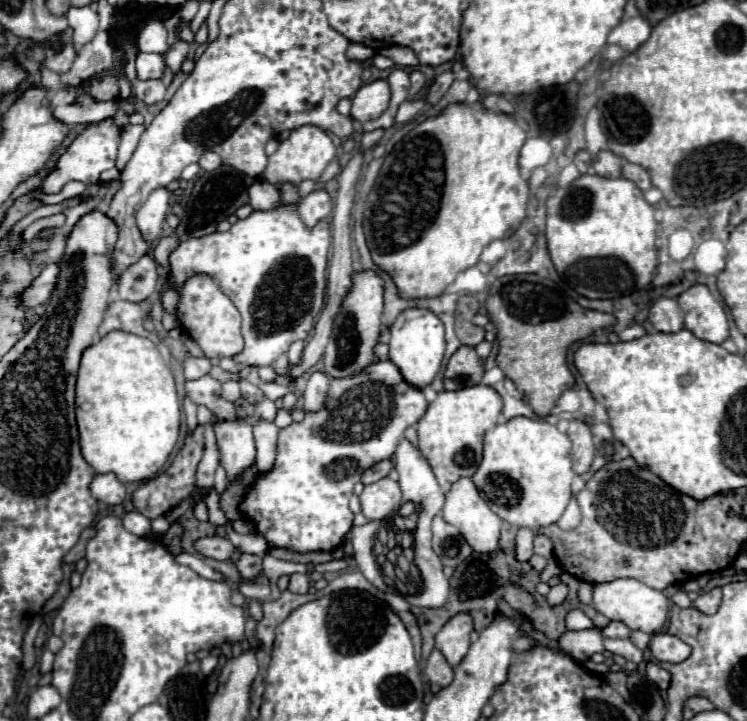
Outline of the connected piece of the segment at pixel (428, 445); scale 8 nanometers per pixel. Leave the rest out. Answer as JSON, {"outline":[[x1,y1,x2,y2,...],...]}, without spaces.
{"outline":[[484,384,468,386,468,388,462,388,462,390,454,390,454,392,446,392,444,390,426,408,424,416,418,422,418,446,420,446,420,452,430,460,430,464,434,468,434,474,436,474,440,486,444,488,444,492,458,478,462,478,462,476,470,478,476,472,476,468,480,466,480,460,484,458,484,432,498,424,498,416,500,414,502,414,502,396,492,386,484,386]]}

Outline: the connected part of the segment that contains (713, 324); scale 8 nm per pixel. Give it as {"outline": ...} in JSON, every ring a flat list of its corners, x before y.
{"outline":[[694,284,682,292,678,304,686,314,686,328,696,338,714,344,722,344,728,338,726,312,704,284]]}

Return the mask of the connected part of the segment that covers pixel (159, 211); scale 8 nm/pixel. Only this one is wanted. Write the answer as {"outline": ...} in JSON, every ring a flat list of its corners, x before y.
{"outline":[[156,188,150,194,150,198,144,202,144,206,138,210,136,226,146,242,154,242,160,236,164,218,166,218,168,208,170,208,170,196,172,196,170,190]]}

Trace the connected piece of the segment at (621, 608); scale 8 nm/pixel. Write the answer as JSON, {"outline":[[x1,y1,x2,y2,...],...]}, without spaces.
{"outline":[[618,578,612,582,596,584,592,594,594,594,592,606,600,614,604,614,608,620,624,622,630,630,642,630,646,634,656,634,668,618,668,598,660,590,654,590,634,578]]}

